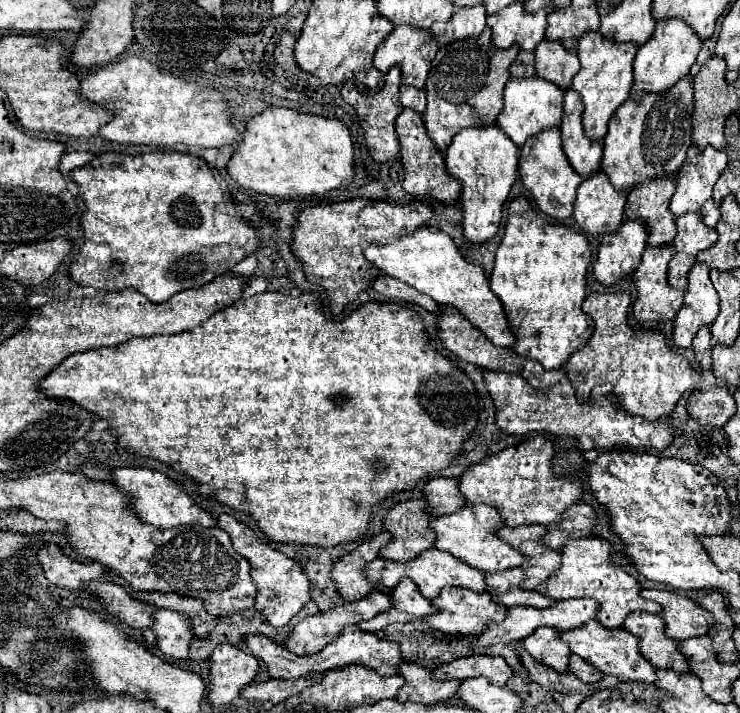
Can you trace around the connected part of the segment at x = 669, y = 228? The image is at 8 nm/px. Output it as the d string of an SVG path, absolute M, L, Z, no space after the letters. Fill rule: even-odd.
M650 179L636 185L626 199L624 213L632 221L644 221L648 231L648 247L670 245L676 237L676 217L670 213L670 197L674 195L676 179Z

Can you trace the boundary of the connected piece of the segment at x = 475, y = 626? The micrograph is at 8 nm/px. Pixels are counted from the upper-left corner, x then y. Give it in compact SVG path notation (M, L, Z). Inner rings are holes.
M444 587L440 595L430 603L432 607L436 607L436 613L426 615L422 621L428 623L432 629L450 635L478 635L488 621L500 623L506 615L506 607L496 605L488 593L474 593L464 587Z

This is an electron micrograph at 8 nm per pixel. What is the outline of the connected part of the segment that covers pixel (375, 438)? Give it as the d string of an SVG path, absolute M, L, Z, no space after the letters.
M265 292L262 295L254 295L250 299L238 299L236 303L232 303L230 307L226 309L220 309L216 315L212 315L208 321L204 321L202 325L190 329L190 331L184 331L180 335L156 335L156 337L150 337L150 339L132 339L132 341L126 341L118 347L104 347L104 349L90 349L86 353L78 353L78 355L70 355L68 359L64 359L58 367L54 367L44 381L38 383L38 389L42 395L48 395L48 397L54 397L54 399L70 399L74 401L76 405L80 405L82 409L90 411L92 415L108 421L110 425L110 431L114 431L114 437L116 441L122 445L122 449L134 453L134 455L142 455L142 457L150 457L150 459L156 459L156 461L162 461L166 465L170 465L172 469L176 469L180 475L192 479L194 483L200 485L200 495L202 497L216 497L216 501L236 509L236 511L244 511L248 513L250 517L256 519L258 527L262 529L262 533L272 539L272 541L278 541L278 543L298 543L298 545L318 545L318 547L332 547L332 545L340 545L340 543L352 543L356 541L358 537L366 535L368 531L368 521L370 521L370 513L372 513L372 505L380 503L382 499L386 499L390 493L394 491L408 491L416 485L416 481L420 481L422 477L428 477L428 473L438 473L442 469L446 469L450 463L454 463L454 459L460 455L462 451L462 443L464 439L468 437L468 433L476 427L478 423L478 417L480 417L480 401L478 401L478 395L474 391L474 385L470 379L466 379L464 373L456 371L452 367L452 363L442 357L438 351L434 351L430 345L428 345L428 337L426 337L426 331L422 327L422 321L420 321L420 315L402 305L402 303L376 303L376 301L368 301L364 305L360 305L358 309L354 309L348 317L344 317L342 321L334 321L334 319L326 319L322 307L320 307L320 301L314 293L302 293L300 297L288 297L288 295L282 295L279 292Z

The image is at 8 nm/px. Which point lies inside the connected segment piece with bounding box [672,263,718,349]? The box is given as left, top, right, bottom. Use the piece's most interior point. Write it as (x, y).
(700, 308)

